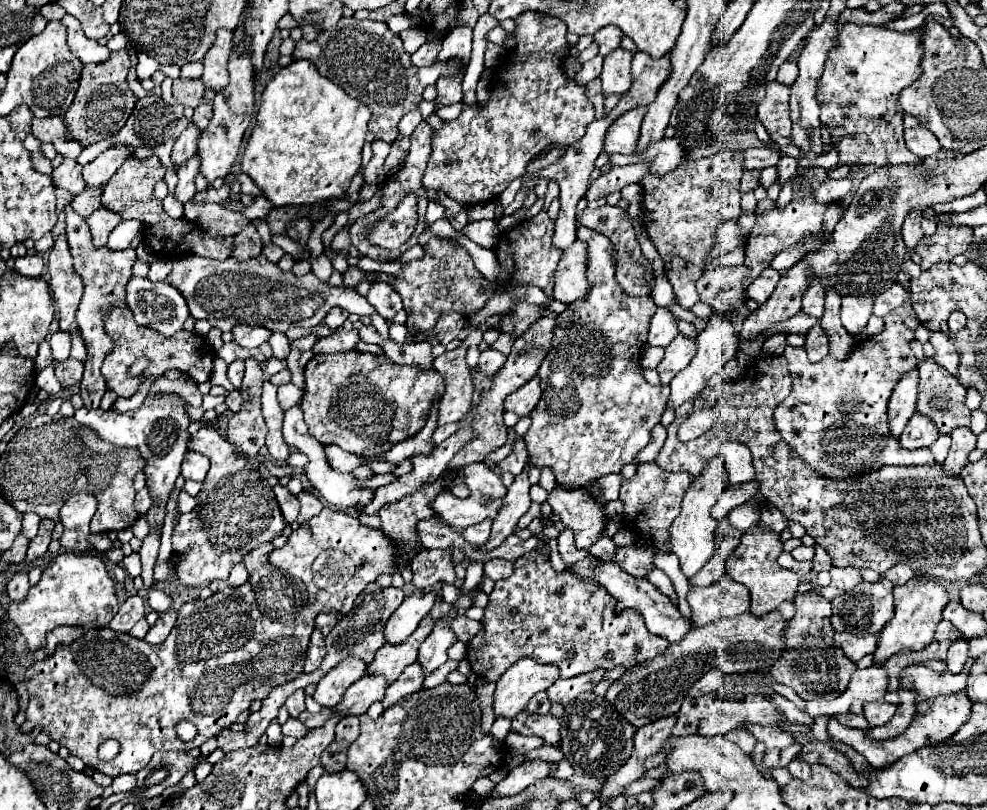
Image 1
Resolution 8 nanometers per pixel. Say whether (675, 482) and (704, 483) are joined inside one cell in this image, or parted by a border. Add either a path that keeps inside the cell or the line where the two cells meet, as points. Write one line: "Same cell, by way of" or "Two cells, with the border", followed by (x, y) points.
Two cells, with the border (669, 552), (669, 549), (665, 546), (668, 529), (672, 521), (680, 514), (682, 499), (690, 485), (694, 482), (695, 476)

